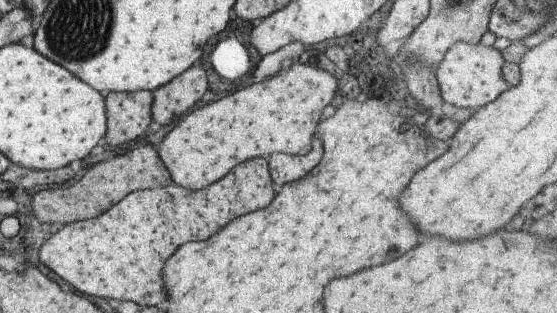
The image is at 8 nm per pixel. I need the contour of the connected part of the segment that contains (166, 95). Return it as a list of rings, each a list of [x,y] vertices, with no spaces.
[[[194,64],[151,91],[150,119],[168,125],[177,121],[206,93],[206,73]]]

